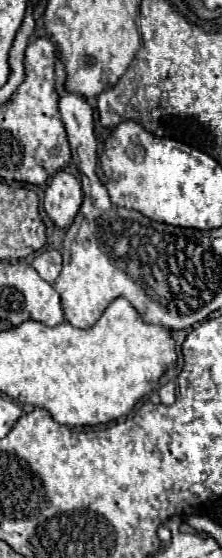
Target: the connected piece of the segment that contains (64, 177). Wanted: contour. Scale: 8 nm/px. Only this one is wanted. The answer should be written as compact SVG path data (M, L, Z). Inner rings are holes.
M59 170L51 178L43 198L43 208L49 214L49 218L59 228L69 228L75 214L81 208L81 202L83 202L81 182L73 174Z

